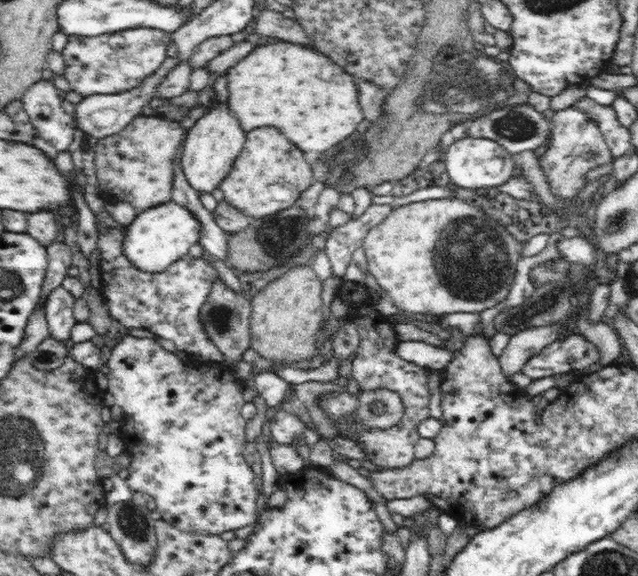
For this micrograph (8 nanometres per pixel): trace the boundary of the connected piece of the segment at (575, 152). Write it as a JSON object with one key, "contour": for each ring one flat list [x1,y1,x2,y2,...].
{"contour":[[573,106,554,111,551,124,551,147,540,156,539,165,550,192,558,199,573,200,587,186,586,174,614,158,595,120,589,120,587,112,584,114]]}

